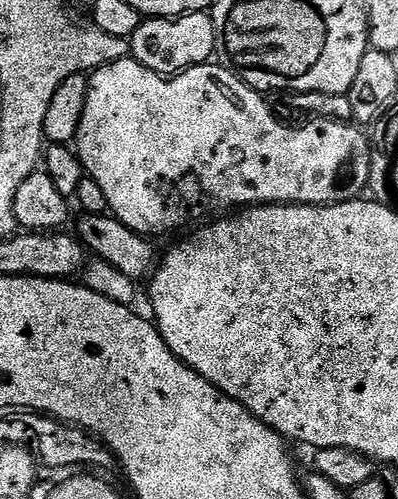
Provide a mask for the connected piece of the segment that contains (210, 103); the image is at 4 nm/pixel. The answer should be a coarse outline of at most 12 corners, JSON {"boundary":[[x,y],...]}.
{"boundary":[[207,63],[93,70],[76,152],[133,233],[363,196],[367,134]]}

